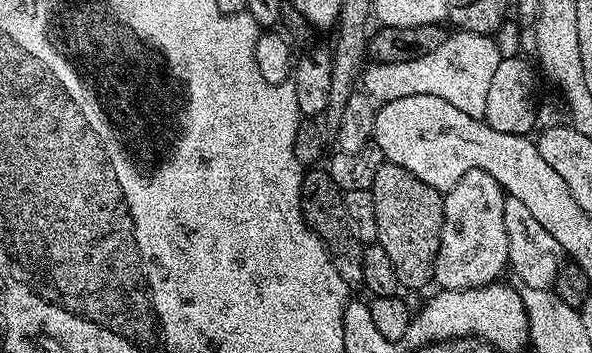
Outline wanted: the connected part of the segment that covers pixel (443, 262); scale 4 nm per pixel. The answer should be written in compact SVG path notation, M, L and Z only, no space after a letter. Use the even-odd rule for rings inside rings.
M473 170L444 194L444 228L434 265L434 282L443 290L479 290L499 281L507 269L508 232L504 226L507 195L502 185L483 170Z

